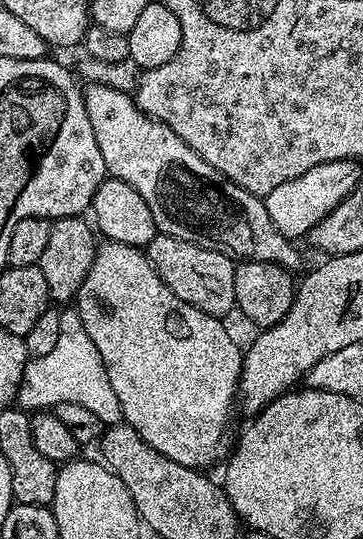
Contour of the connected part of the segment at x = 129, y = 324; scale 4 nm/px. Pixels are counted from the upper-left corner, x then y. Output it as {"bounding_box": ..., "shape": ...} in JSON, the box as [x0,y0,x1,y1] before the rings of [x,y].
{"bounding_box":[74,240,244,471],"shape":[[[105,240],[97,248],[86,279],[79,292],[76,293],[74,308],[80,313],[82,327],[86,327],[86,335],[90,335],[94,347],[98,347],[98,355],[102,355],[106,375],[110,378],[110,387],[114,387],[114,395],[118,395],[120,416],[126,424],[134,427],[134,431],[138,431],[138,435],[142,435],[142,439],[146,439],[146,443],[150,443],[154,451],[166,455],[166,459],[174,459],[174,463],[182,463],[191,469],[204,471],[207,470],[207,465],[212,465],[215,461],[223,462],[230,449],[228,412],[231,411],[232,405],[234,409],[234,402],[238,397],[240,372],[244,362],[241,346],[238,347],[232,342],[232,337],[228,334],[227,327],[224,326],[225,322],[221,318],[206,315],[206,311],[198,311],[198,307],[190,307],[190,303],[182,303],[182,299],[178,299],[178,295],[174,295],[174,291],[170,291],[170,287],[162,283],[158,271],[154,271],[147,252],[143,248],[110,240]]]}

